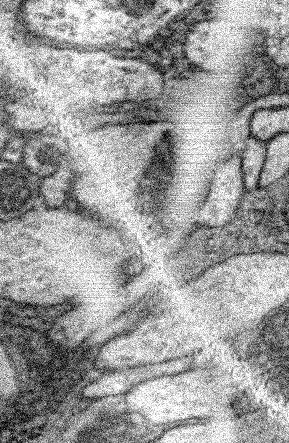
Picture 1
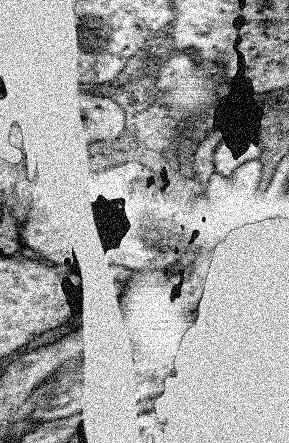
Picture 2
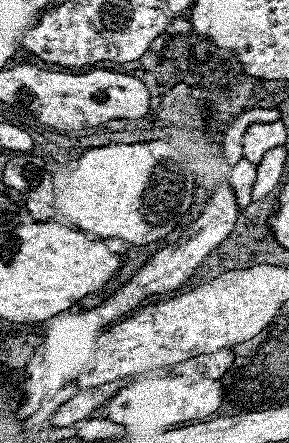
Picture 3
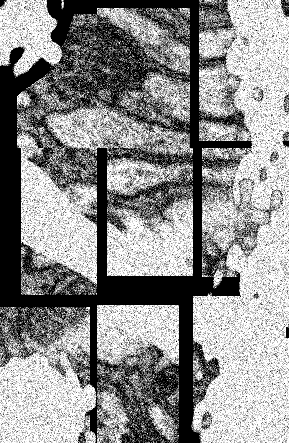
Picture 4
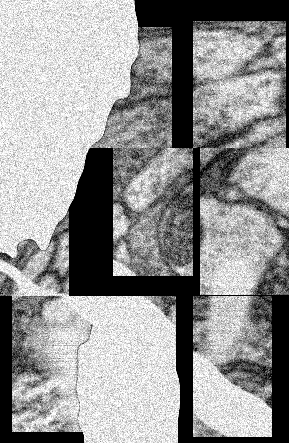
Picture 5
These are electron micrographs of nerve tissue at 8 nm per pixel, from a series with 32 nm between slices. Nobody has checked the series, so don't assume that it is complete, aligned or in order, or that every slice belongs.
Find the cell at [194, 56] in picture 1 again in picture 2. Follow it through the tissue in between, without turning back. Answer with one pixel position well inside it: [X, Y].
[177, 70]

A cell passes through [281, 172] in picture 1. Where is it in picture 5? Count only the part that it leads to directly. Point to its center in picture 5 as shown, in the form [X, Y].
[34, 266]

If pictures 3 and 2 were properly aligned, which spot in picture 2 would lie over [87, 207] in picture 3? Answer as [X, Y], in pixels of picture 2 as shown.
[54, 240]

